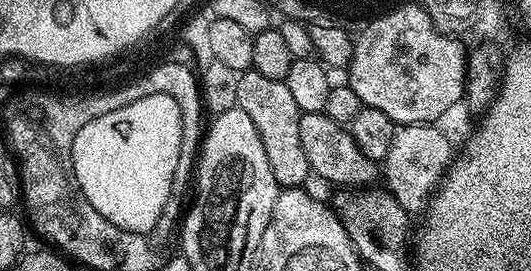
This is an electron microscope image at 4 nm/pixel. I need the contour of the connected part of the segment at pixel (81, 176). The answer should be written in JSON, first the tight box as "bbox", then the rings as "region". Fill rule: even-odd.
{"bbox":[73,94,182,234],"region":[[[165,94],[148,95],[85,123],[73,139],[73,167],[85,199],[125,232],[150,234],[169,198],[182,130],[181,107]]]}

